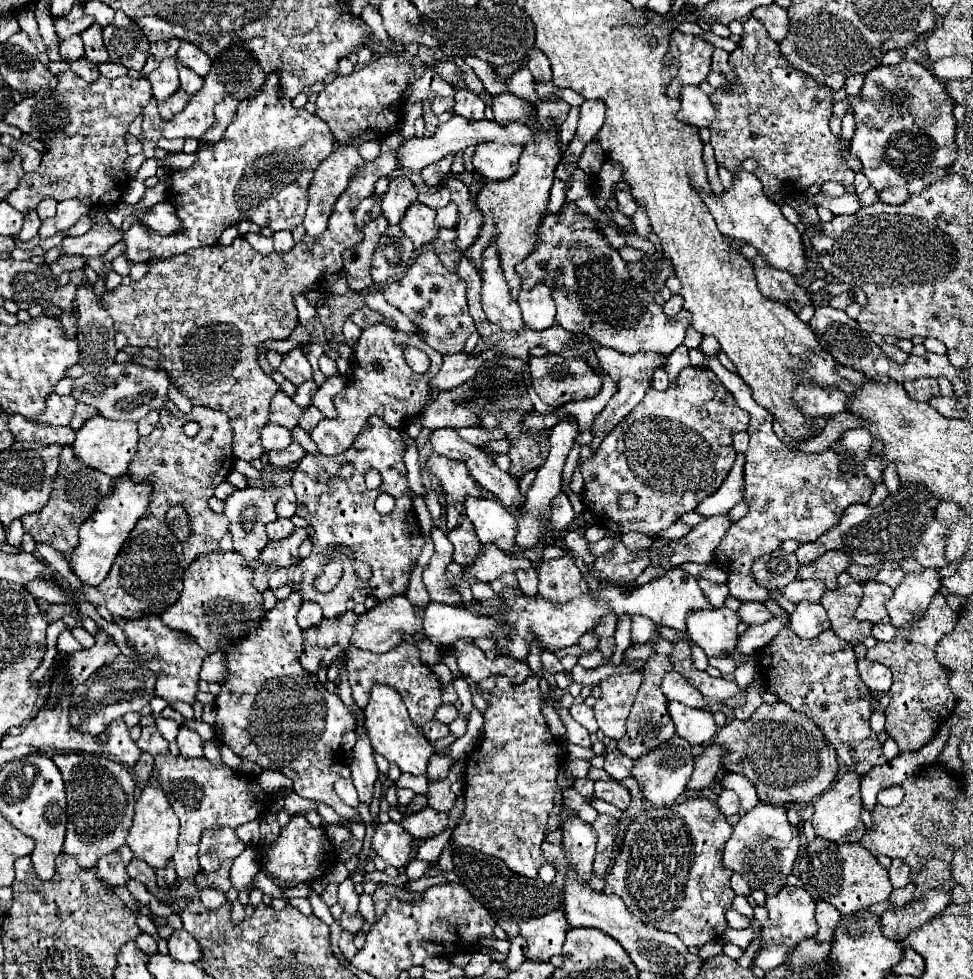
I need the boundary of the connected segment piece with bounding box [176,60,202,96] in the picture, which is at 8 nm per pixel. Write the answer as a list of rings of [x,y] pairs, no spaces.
[[[180,60],[178,62],[178,72],[180,72],[180,84],[182,84],[182,90],[186,90],[190,96],[196,94],[200,88],[202,88],[202,78],[196,74],[196,72],[190,72],[190,68],[186,68]]]

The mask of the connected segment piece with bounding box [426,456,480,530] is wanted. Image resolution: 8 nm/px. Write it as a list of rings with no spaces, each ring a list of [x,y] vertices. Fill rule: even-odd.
[[[430,456],[426,460],[426,470],[440,480],[446,498],[446,516],[448,528],[456,526],[456,518],[462,514],[462,502],[470,496],[480,496],[480,486],[470,476],[466,464],[458,460],[450,460],[446,456]]]

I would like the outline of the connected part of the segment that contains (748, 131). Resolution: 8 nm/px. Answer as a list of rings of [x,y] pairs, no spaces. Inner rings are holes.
[[[748,16],[742,26],[742,40],[728,60],[738,76],[736,88],[732,94],[718,90],[710,96],[716,106],[716,118],[710,124],[710,144],[717,163],[733,175],[744,158],[756,158],[758,168],[754,174],[764,184],[766,196],[779,206],[785,203],[786,194],[800,192],[812,184],[834,180],[842,186],[850,186],[854,172],[840,156],[840,142],[828,126],[834,90],[814,84],[814,80],[802,76],[802,72],[794,72],[778,52],[778,42],[770,40],[760,20]]]

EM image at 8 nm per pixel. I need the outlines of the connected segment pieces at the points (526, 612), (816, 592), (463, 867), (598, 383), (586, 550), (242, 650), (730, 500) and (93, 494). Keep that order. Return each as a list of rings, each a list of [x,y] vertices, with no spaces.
[[[680,566],[676,568],[668,568],[664,576],[638,586],[638,588],[624,588],[624,586],[598,586],[596,594],[594,592],[586,592],[566,604],[550,604],[542,598],[528,598],[524,596],[520,590],[504,590],[500,592],[500,596],[506,600],[508,608],[504,612],[504,622],[512,624],[516,634],[508,634],[506,638],[498,638],[498,646],[506,648],[516,660],[526,662],[528,650],[530,650],[530,642],[534,638],[540,640],[544,650],[556,650],[556,648],[566,648],[576,644],[586,632],[594,630],[604,616],[608,616],[610,612],[616,614],[616,618],[620,616],[648,616],[654,620],[654,624],[662,624],[674,630],[686,630],[686,614],[692,612],[694,608],[712,608],[706,600],[706,596],[702,594],[698,582],[694,582],[694,576],[690,576],[688,572],[684,572]]]
[[[796,578],[794,582],[790,582],[790,584],[784,586],[784,588],[778,588],[776,592],[778,592],[780,596],[784,596],[786,600],[798,604],[798,602],[802,602],[802,600],[820,602],[824,590],[826,590],[826,586],[824,586],[820,580],[798,580],[798,578]]]
[[[463,847],[453,854],[453,862],[454,872],[458,874],[460,882],[466,888],[470,888],[472,896],[488,908],[492,920],[498,926],[502,926],[510,938],[518,934],[518,924],[522,920],[544,916],[546,912],[560,908],[562,894],[552,882],[546,884],[540,878],[518,876],[516,872],[510,872],[510,868],[506,868],[506,864],[502,864],[502,860],[494,856],[486,856],[470,847]]]
[[[544,354],[544,356],[532,356],[530,358],[532,368],[532,388],[542,398],[544,404],[552,408],[560,408],[562,404],[570,400],[582,400],[596,396],[602,388],[602,380],[590,370],[584,358],[564,358],[558,354]]]
[[[576,528],[576,530],[566,530],[564,532],[564,544],[570,554],[578,556],[584,560],[585,565],[594,566],[595,557],[590,552],[590,542],[586,540],[586,528]]]
[[[294,590],[286,600],[278,600],[272,610],[266,612],[266,622],[260,628],[248,632],[236,648],[228,652],[228,668],[232,678],[222,684],[222,692],[216,698],[216,722],[214,732],[220,742],[230,746],[238,756],[256,762],[262,770],[278,770],[294,784],[294,792],[302,798],[322,800],[334,812],[353,818],[359,815],[348,808],[334,792],[334,782],[341,777],[339,761],[342,734],[356,728],[352,712],[342,704],[338,694],[330,694],[318,684],[318,678],[302,670],[298,656],[302,654],[302,628],[296,622],[296,614],[302,606],[302,594]]]
[[[744,454],[736,456],[736,462],[732,470],[728,472],[726,480],[714,492],[714,496],[708,496],[698,504],[698,512],[704,516],[714,516],[714,514],[724,514],[730,508],[734,508],[736,502],[742,500],[742,488],[744,488]]]
[[[68,444],[62,446],[60,468],[58,468],[58,474],[54,478],[54,490],[50,494],[50,500],[40,512],[34,512],[30,516],[22,516],[24,530],[36,542],[48,544],[48,546],[56,548],[62,554],[72,552],[72,548],[76,546],[76,530],[78,530],[78,526],[94,512],[98,502],[104,500],[110,494],[110,490],[114,490],[114,482],[116,482],[116,478],[102,476],[102,472],[94,472],[94,468],[86,468],[74,456],[72,446],[68,446]]]

